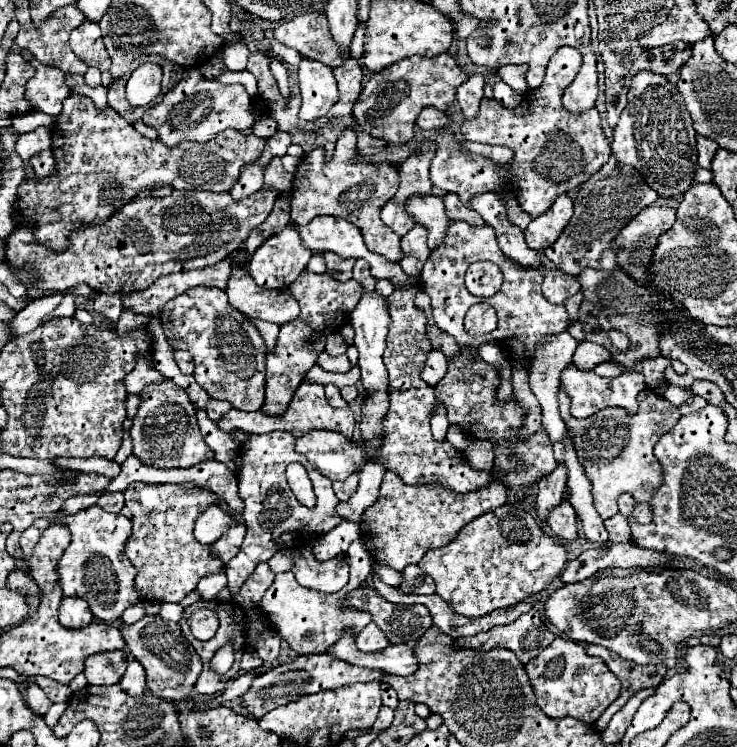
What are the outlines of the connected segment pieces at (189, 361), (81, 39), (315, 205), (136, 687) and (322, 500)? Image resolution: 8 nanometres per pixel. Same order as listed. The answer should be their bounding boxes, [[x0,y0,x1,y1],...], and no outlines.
[[175,351,195,373],[69,19,111,71],[291,129,401,261],[119,661,145,697],[225,431,343,597]]

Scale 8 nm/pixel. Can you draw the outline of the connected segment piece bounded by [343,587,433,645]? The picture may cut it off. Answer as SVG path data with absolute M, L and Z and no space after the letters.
M359 587L345 599L347 601L343 601L343 607L371 613L373 623L389 637L391 643L417 643L433 625L425 605L395 605L379 597L369 587Z

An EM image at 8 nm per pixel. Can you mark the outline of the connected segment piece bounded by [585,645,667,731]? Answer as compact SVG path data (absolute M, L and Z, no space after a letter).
M585 645L585 651L593 657L601 657L607 667L619 677L621 685L623 685L623 691L619 695L619 699L607 707L607 711L597 719L595 727L597 731L605 731L607 729L607 723L611 721L611 717L627 703L627 699L631 699L639 689L643 689L645 685L647 687L655 687L663 681L665 673L667 673L667 667L665 665L637 665L633 661L625 661L621 659L617 653L601 647L601 645Z

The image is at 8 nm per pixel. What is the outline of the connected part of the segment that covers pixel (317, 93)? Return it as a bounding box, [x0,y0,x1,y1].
[299,59,339,121]

